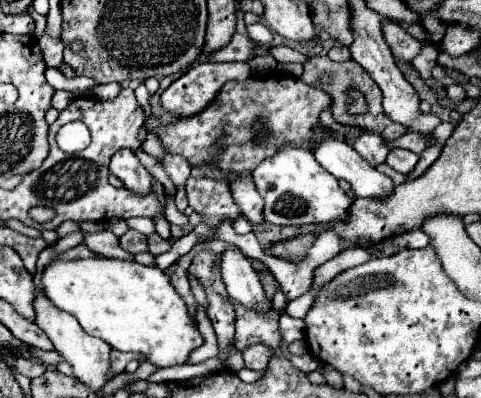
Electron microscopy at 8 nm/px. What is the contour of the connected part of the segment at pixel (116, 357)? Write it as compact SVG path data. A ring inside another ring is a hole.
M111 349L111 369L109 369L109 373L111 373L111 375L123 373L123 371L125 371L125 365L127 365L131 359L143 361L145 357L143 357L143 355L139 355L139 353L121 353L121 351Z

